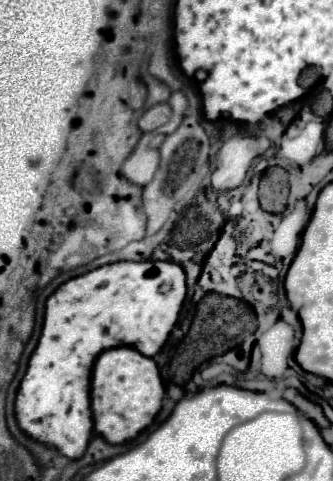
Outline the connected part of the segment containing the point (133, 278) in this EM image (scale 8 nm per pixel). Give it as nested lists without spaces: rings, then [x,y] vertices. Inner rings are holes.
[[[142,260],[142,262],[114,262],[90,270],[64,282],[48,300],[44,314],[44,328],[40,342],[28,362],[28,372],[16,396],[16,418],[20,428],[42,444],[58,448],[70,460],[80,458],[92,436],[92,408],[90,408],[90,376],[96,358],[116,346],[132,346],[144,356],[156,352],[168,340],[186,298],[186,274],[176,262]]]

